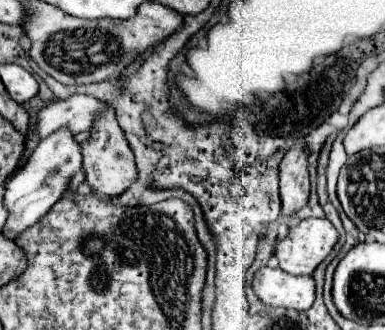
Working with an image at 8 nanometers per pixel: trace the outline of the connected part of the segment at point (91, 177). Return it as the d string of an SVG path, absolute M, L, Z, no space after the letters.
M108 103L106 113L96 121L90 139L82 143L82 157L84 157L84 171L86 171L86 181L92 187L92 191L96 195L102 197L118 197L122 195L126 189L130 189L130 185L138 179L138 169L136 169L136 161L134 161L134 153L126 141L124 131L120 129L116 115L114 115L114 107Z

